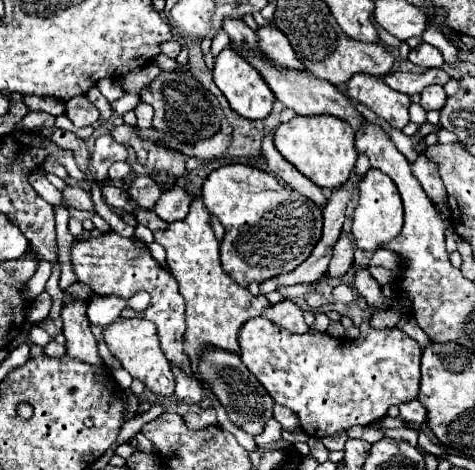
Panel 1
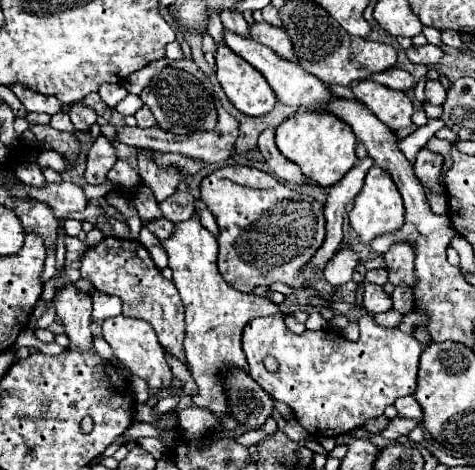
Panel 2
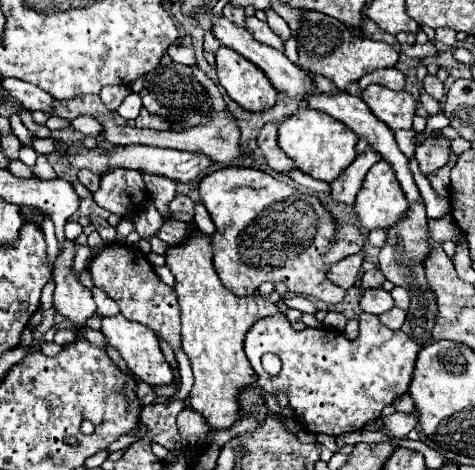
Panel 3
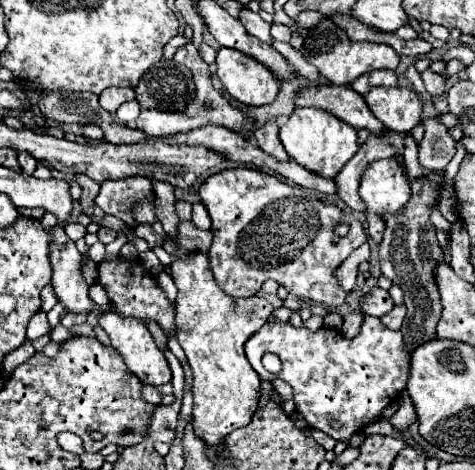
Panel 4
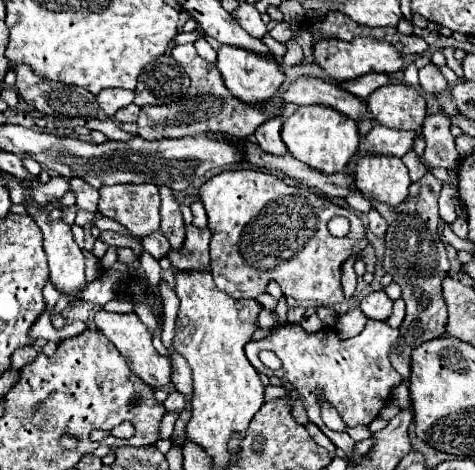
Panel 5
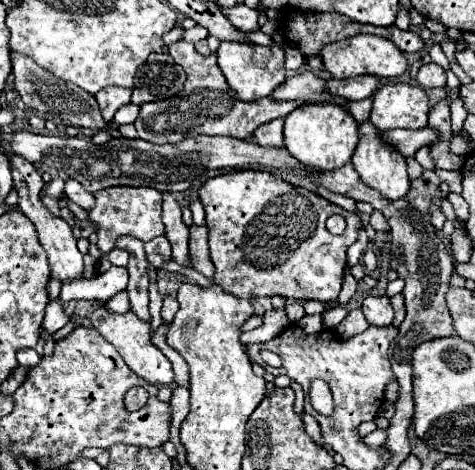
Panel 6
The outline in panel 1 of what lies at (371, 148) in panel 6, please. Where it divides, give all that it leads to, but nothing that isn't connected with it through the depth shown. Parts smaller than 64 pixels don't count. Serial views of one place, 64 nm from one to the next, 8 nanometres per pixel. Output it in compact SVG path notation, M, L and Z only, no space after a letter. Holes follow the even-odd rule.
M370 168L364 174L358 190L360 190L360 198L358 198L358 206L352 214L352 234L354 234L354 240L356 240L358 248L378 250L380 244L390 242L402 230L402 224L404 224L402 198L396 192L396 184L384 172L380 172L378 168Z

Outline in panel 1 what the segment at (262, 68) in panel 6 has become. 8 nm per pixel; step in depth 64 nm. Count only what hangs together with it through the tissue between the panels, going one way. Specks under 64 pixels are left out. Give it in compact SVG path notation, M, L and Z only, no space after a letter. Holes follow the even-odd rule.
M224 48L216 56L214 82L222 90L222 94L228 98L232 110L236 110L240 116L244 116L248 120L262 120L262 118L266 118L270 114L272 104L274 104L272 90L268 88L268 84L260 76L260 72L256 72L256 68L252 68L252 64L248 64L236 50Z

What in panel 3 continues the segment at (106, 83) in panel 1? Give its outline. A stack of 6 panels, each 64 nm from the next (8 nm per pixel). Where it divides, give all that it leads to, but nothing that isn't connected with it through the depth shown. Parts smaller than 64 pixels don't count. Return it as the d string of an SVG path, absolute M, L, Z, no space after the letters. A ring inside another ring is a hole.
M106 86L106 88L102 88L100 98L102 98L104 106L106 106L110 112L114 112L114 110L122 104L122 100L124 100L126 96L130 96L130 94L132 94L130 86Z

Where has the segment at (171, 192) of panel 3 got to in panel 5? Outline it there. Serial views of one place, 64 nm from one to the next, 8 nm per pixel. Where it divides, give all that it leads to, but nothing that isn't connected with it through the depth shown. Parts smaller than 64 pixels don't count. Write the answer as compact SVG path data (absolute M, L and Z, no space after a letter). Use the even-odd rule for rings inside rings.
M160 186L160 196L162 196L162 206L160 206L160 214L162 214L162 226L160 230L164 232L164 236L168 238L170 246L180 252L184 246L184 222L182 222L182 214L178 208L178 202L172 196L170 188Z

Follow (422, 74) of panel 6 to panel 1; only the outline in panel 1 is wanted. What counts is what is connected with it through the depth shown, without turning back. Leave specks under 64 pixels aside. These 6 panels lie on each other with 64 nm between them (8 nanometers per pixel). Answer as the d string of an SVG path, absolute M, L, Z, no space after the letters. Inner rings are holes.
M432 84L432 86L424 88L422 100L420 100L420 106L424 110L440 110L444 106L444 102L446 102L446 92L442 86Z

